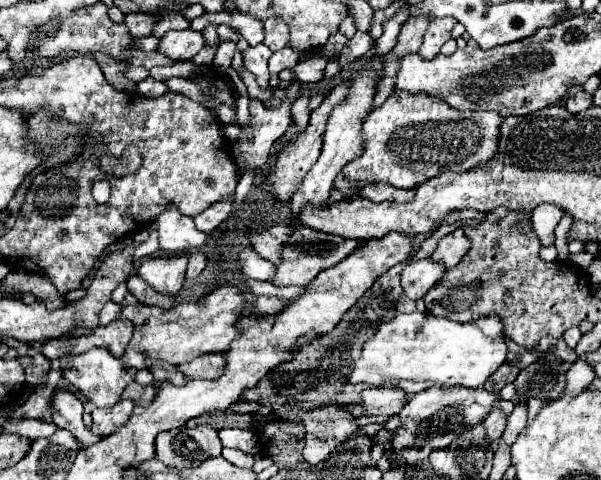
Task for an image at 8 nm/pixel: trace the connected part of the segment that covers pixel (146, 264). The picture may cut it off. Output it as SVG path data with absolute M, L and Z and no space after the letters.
M173 255L173 257L151 257L145 259L137 275L149 283L155 291L165 295L177 295L183 287L187 267L187 255Z

